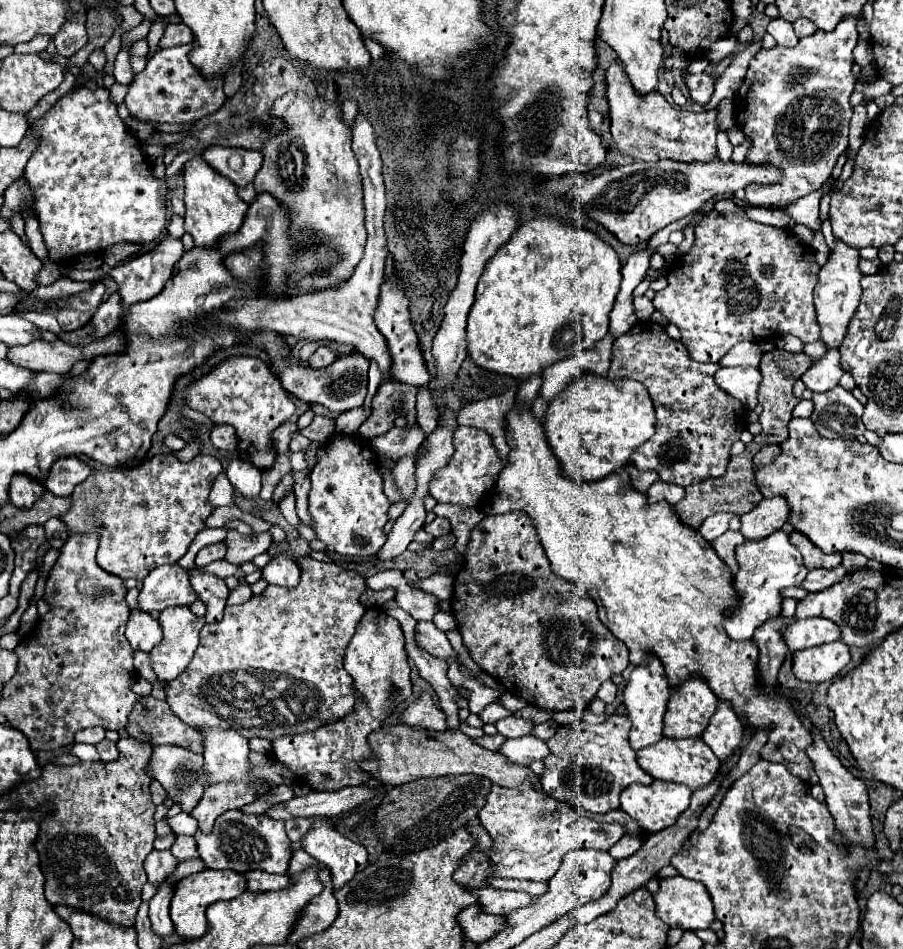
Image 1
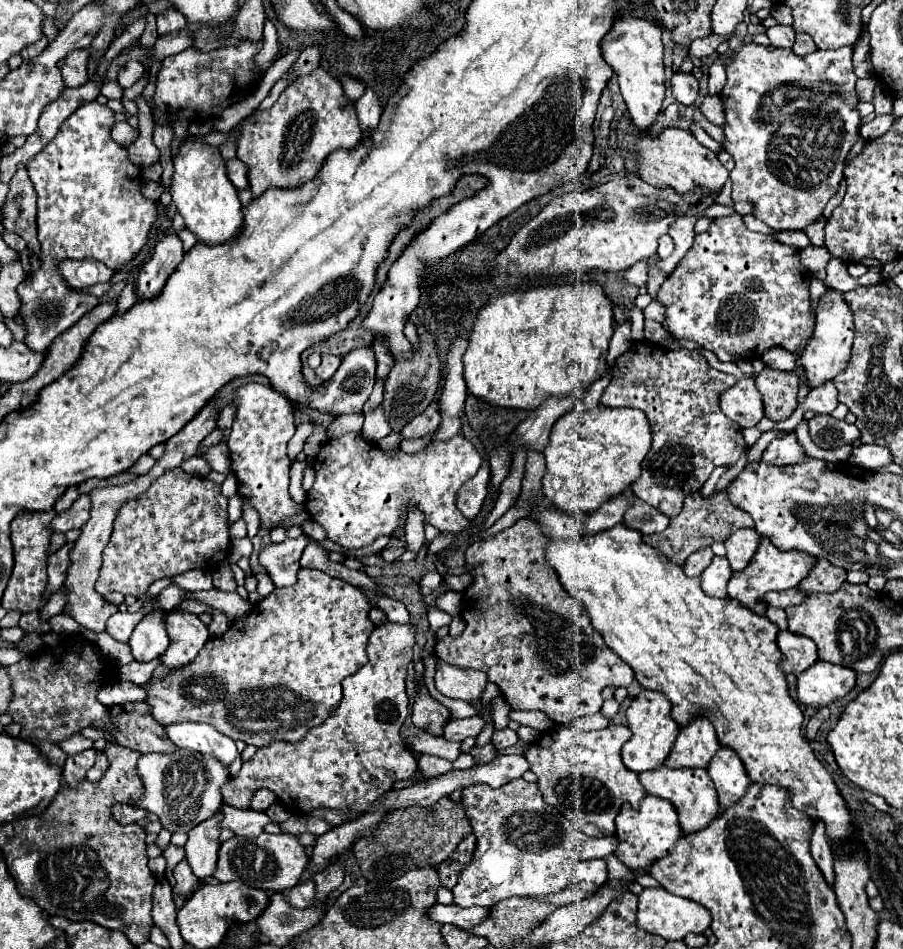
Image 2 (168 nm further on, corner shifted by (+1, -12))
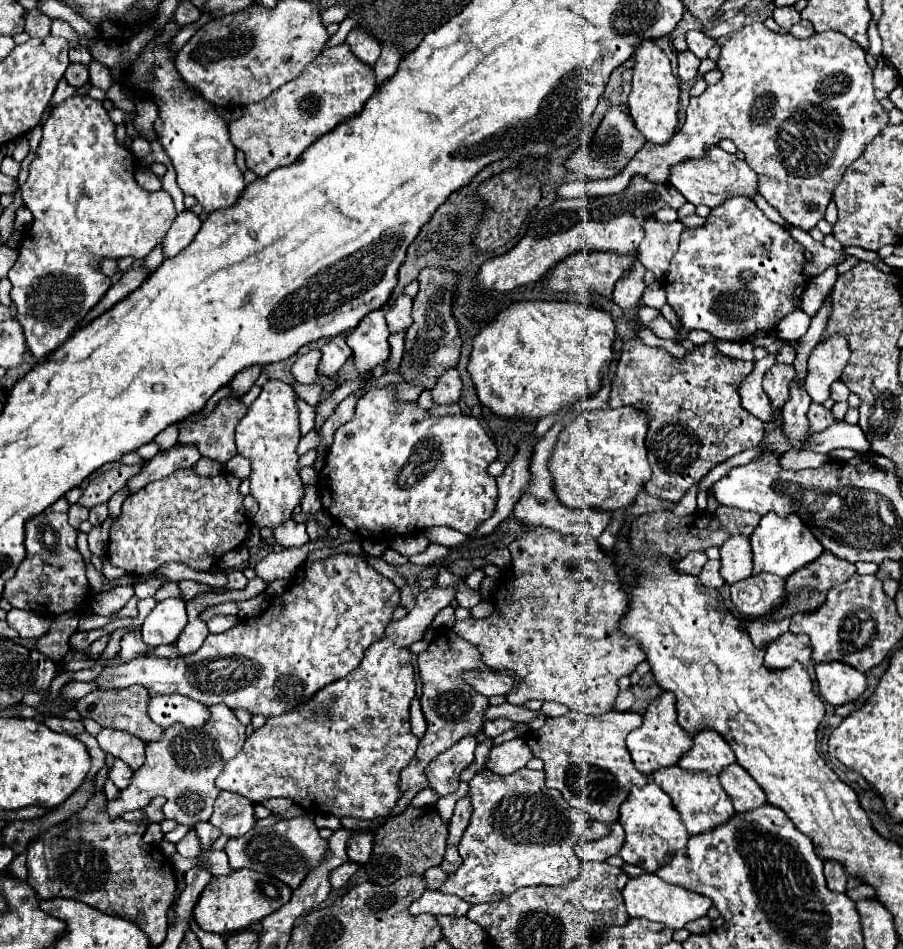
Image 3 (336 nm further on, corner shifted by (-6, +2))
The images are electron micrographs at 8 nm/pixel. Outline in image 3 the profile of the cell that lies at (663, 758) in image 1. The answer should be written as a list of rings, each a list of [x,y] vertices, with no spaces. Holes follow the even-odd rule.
[[[671,765],[671,767],[657,769],[651,775],[651,779],[673,799],[673,803],[675,803],[677,811],[681,813],[681,819],[683,819],[689,835],[705,833],[705,831],[721,825],[723,821],[727,821],[727,817],[731,817],[731,813],[735,813],[735,809],[731,805],[731,799],[723,791],[717,775],[703,773],[703,771],[687,773],[687,771],[679,769],[679,765]]]

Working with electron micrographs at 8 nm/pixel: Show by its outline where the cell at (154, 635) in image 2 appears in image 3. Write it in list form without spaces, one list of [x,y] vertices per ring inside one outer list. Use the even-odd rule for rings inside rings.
[[[165,599],[155,605],[141,625],[143,641],[149,647],[171,645],[187,625],[187,611],[183,599]]]

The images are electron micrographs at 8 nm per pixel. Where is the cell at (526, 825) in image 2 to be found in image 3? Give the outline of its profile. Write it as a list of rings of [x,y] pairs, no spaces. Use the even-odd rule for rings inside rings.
[[[519,769],[511,775],[481,771],[469,781],[473,815],[459,843],[463,865],[441,891],[469,903],[489,903],[527,885],[563,885],[577,877],[575,845],[607,837],[611,829],[571,807],[563,795],[545,787],[545,773]]]

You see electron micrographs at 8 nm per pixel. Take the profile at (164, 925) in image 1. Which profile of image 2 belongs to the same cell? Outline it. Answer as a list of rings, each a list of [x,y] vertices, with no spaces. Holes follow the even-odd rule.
[[[182,859],[176,867],[174,867],[174,879],[176,879],[176,893],[182,897],[188,897],[192,887],[196,885],[196,877],[192,875],[192,869],[188,867],[188,861]]]

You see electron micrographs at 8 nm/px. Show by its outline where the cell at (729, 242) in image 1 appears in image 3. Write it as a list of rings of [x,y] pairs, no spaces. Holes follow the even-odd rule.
[[[731,197],[723,205],[711,209],[703,227],[683,231],[669,275],[665,277],[667,303],[683,323],[683,331],[703,329],[719,339],[747,341],[759,331],[775,331],[783,317],[801,309],[799,297],[809,285],[809,277],[803,267],[805,251],[787,229],[769,221],[751,199]]]

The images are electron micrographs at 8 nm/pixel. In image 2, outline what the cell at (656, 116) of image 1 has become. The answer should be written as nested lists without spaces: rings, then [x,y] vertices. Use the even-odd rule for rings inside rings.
[[[626,115],[618,125],[618,141],[622,147],[638,153],[638,175],[642,181],[660,189],[672,187],[678,195],[688,195],[696,187],[702,189],[702,197],[718,195],[730,177],[730,171],[718,161],[718,157],[710,149],[702,147],[690,131],[668,127],[658,137],[646,137]]]

